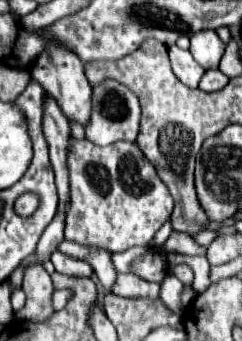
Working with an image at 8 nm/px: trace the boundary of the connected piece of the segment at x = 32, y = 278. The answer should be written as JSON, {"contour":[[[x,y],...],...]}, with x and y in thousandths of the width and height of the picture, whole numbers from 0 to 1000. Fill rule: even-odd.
{"contour":[[[120,774],[95,804],[91,848],[112,862],[112,891],[70,915],[79,938],[186,944],[219,927],[211,868],[227,856],[211,809],[169,774]]]}

